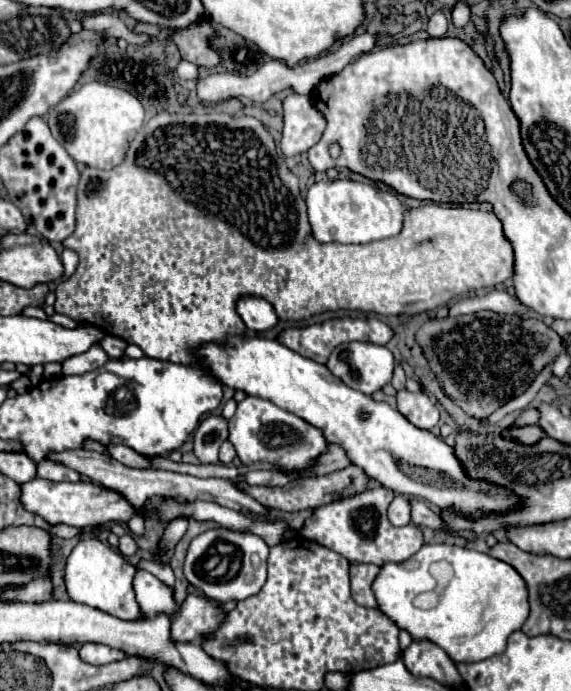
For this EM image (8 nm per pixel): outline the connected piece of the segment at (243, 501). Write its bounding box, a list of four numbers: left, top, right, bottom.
[45,448,267,514]

